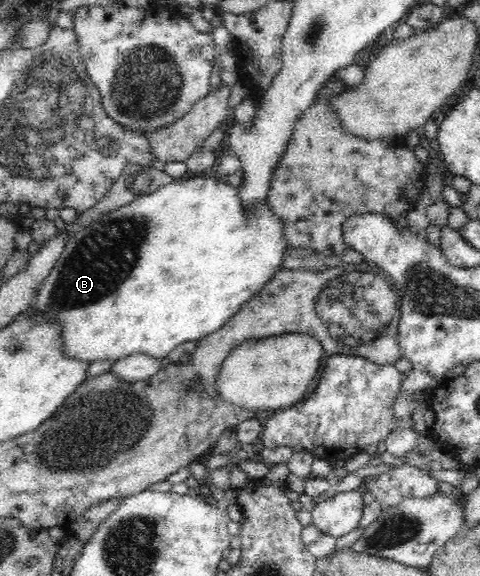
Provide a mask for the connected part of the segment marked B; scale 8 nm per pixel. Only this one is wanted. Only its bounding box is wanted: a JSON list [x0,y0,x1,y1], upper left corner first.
[28,175,289,361]

